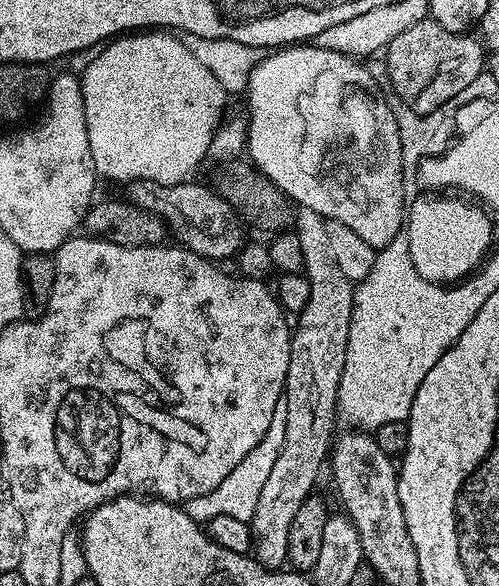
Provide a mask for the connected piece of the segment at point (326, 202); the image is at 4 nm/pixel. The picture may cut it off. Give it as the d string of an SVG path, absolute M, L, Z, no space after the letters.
M290 45L261 57L249 75L247 86L247 96L249 95L249 156L247 159L264 178L274 183L283 194L289 196L294 204L311 209L324 220L334 219L347 225L347 229L363 237L367 245L380 249L388 247L392 239L402 234L403 224L407 219L405 194L401 185L401 131L400 125L397 124L398 112L389 108L389 103L385 100L376 77L363 64L365 63L351 56L314 45Z

